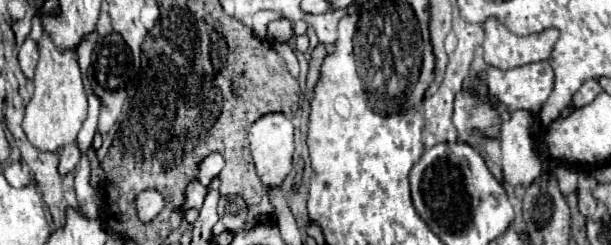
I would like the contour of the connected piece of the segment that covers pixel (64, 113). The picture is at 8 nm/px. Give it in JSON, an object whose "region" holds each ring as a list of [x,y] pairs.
{"region":[[[44,33],[40,43],[40,59],[36,67],[36,77],[34,77],[34,93],[30,103],[26,105],[26,115],[24,115],[24,133],[28,141],[38,149],[38,151],[50,151],[58,153],[66,143],[72,143],[82,129],[82,121],[86,119],[86,93],[82,85],[82,75],[78,67],[78,57],[76,51],[58,51],[52,43],[52,39]]]}

